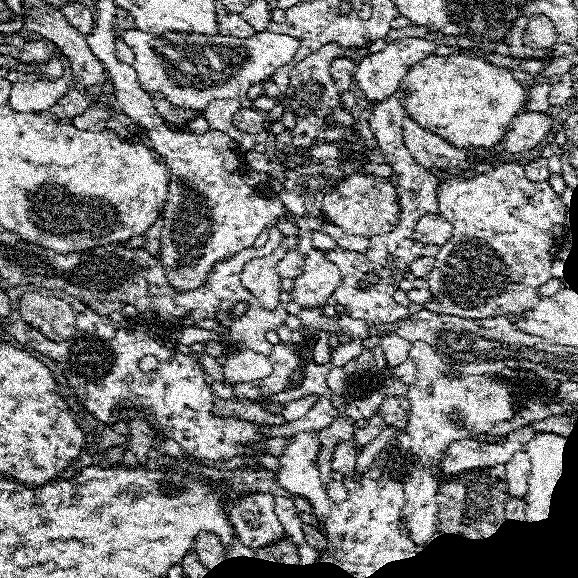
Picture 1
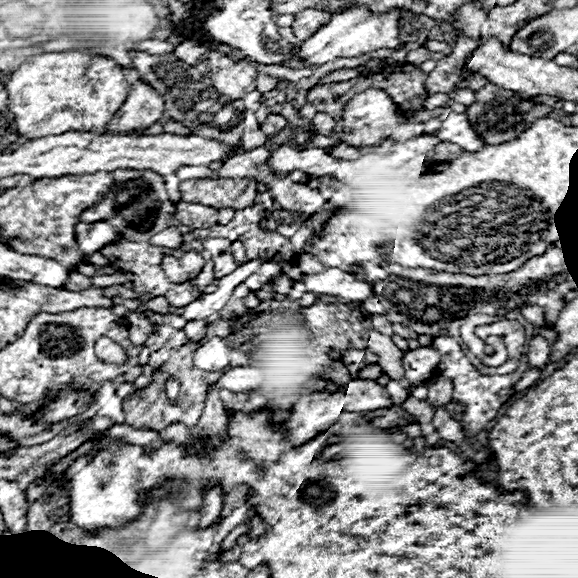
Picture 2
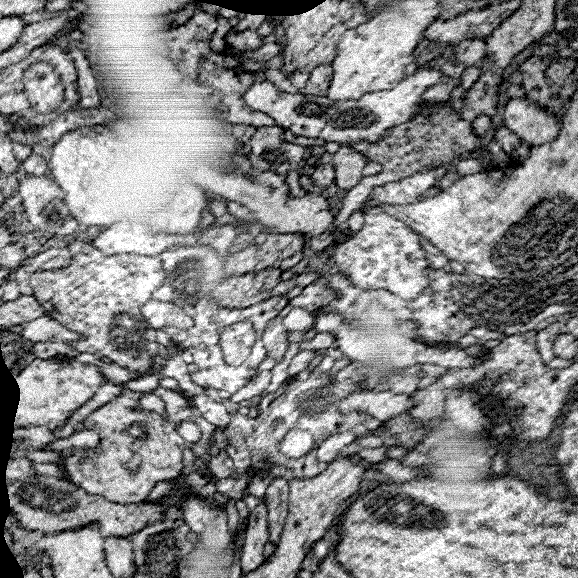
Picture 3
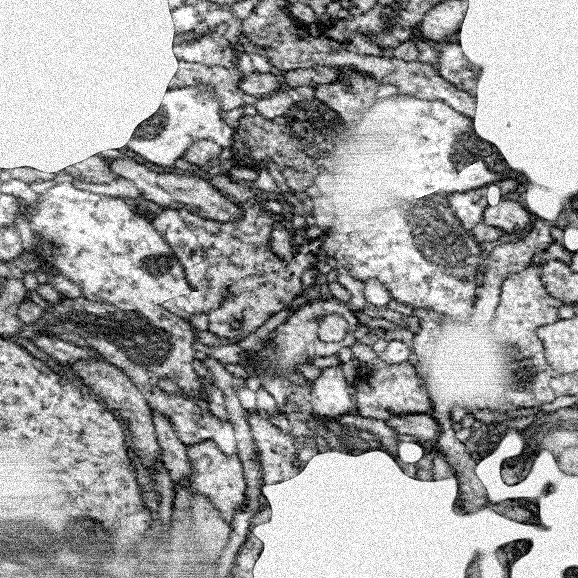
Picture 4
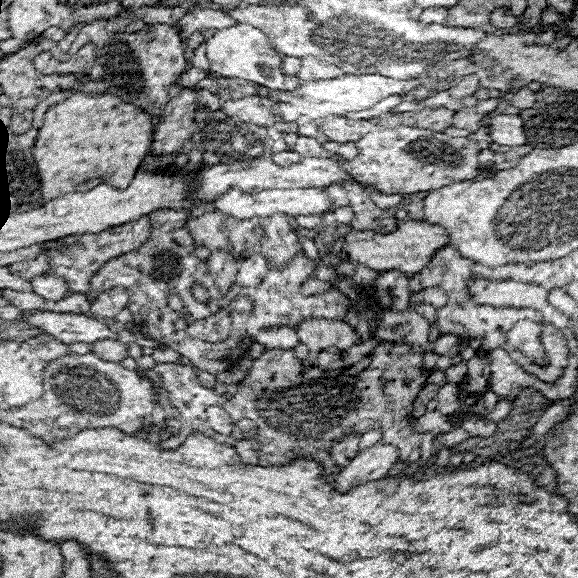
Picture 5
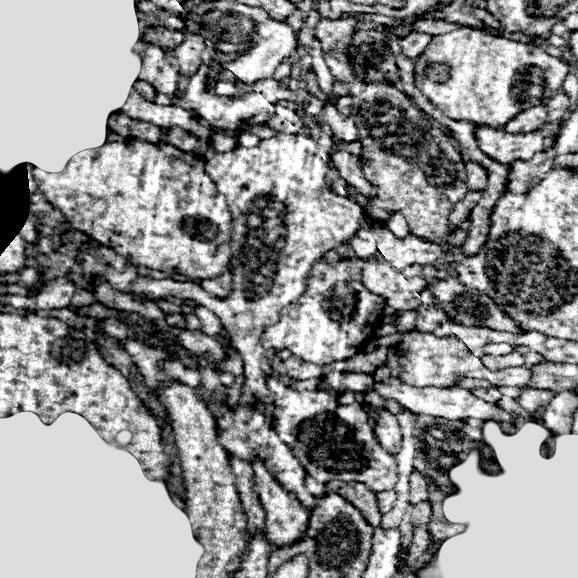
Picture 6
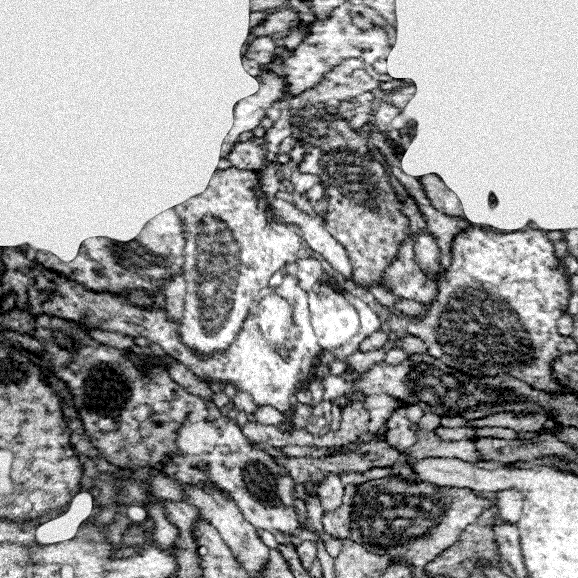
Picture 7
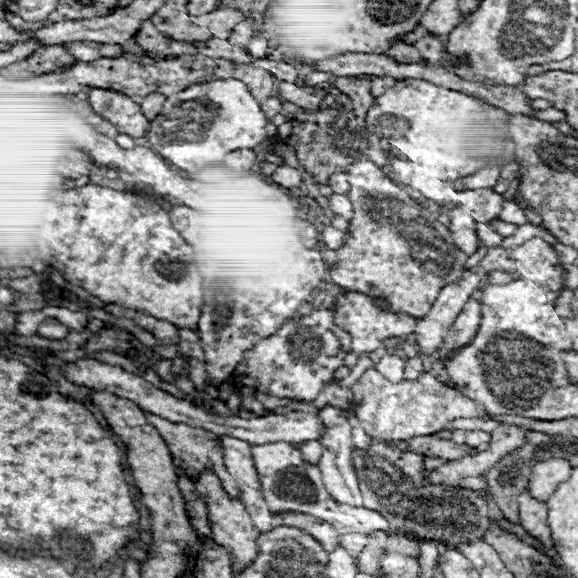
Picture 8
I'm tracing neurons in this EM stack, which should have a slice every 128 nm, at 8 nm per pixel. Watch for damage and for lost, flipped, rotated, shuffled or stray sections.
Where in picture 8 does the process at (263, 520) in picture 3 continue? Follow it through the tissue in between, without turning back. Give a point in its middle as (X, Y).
(339, 478)

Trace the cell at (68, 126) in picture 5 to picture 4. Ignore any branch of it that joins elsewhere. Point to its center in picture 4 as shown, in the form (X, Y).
(423, 152)

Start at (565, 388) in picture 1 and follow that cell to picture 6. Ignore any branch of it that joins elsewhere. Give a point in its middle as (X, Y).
(516, 377)

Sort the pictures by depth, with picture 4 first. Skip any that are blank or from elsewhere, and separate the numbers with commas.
4, 8, 6, 7, 1, 3, 2, 5

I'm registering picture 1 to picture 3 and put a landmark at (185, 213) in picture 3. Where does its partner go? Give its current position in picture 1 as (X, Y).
(411, 132)

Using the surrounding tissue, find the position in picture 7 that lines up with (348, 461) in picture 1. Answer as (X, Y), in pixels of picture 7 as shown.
(340, 518)

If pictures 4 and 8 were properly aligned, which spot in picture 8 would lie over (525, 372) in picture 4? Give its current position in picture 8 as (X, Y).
(525, 389)

